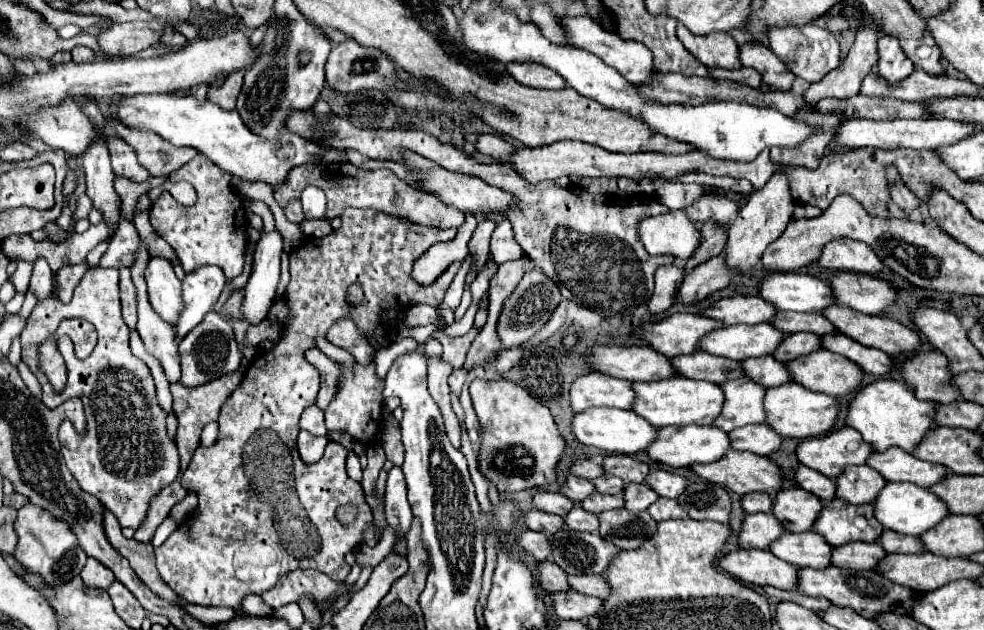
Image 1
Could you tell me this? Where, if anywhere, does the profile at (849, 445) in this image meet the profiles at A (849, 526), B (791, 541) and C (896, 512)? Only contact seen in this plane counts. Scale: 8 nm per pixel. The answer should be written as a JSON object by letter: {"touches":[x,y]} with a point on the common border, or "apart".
{"A":"apart","B":"apart","C":"apart"}

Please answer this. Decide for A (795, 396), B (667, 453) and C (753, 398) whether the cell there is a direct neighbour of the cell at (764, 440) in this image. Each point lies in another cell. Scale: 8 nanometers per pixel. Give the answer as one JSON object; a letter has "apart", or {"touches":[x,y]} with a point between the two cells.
{"A":{"touches":[774,430]},"B":{"touches":[730,440]},"C":{"touches":[746,425]}}

